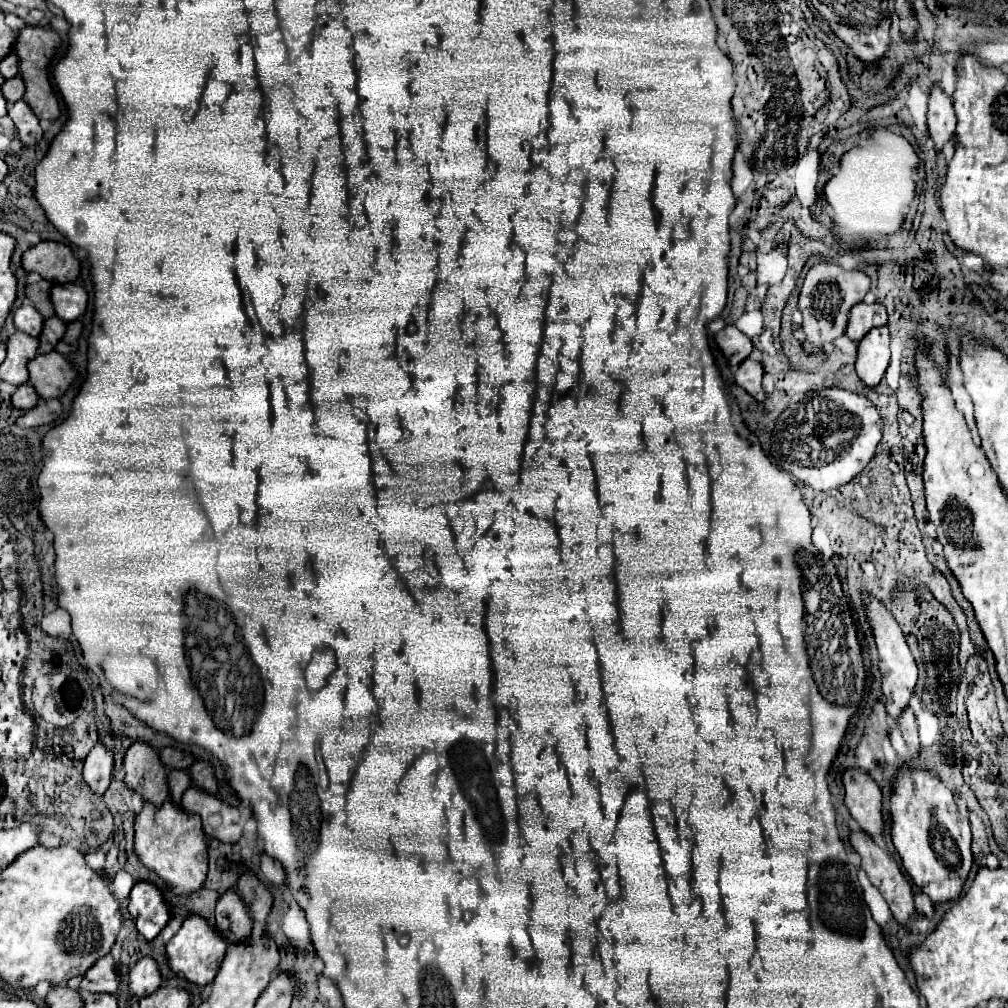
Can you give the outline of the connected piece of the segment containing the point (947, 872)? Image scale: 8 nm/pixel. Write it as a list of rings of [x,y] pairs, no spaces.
[[[898,768],[894,780],[892,780],[892,796],[890,796],[890,820],[892,820],[892,844],[900,852],[902,866],[912,878],[912,882],[926,892],[934,904],[956,900],[962,892],[962,886],[968,878],[970,866],[972,866],[972,852],[970,852],[970,822],[962,820],[958,816],[958,806],[954,802],[952,790],[940,782],[936,774],[930,770],[920,768]]]

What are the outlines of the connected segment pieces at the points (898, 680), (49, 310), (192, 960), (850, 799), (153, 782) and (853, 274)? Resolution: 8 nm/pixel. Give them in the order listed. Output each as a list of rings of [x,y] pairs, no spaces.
[[[862,594],[862,600],[866,606],[866,618],[872,628],[876,648],[878,648],[878,668],[882,674],[882,692],[884,692],[886,710],[888,710],[890,720],[896,720],[900,716],[900,712],[904,710],[904,706],[908,706],[910,694],[914,692],[914,686],[918,680],[918,668],[916,668],[914,656],[904,640],[904,634],[902,634],[898,622],[892,618],[890,610],[884,604],[880,604],[880,600],[874,598],[872,594]]]
[[[40,280],[40,282],[36,282],[36,284],[28,284],[26,286],[26,296],[34,302],[34,306],[36,306],[36,310],[40,310],[40,314],[44,316],[44,318],[52,318],[52,316],[56,316],[56,312],[54,312],[54,308],[52,308],[52,302],[50,302],[50,290],[52,290],[52,282],[48,282],[48,280]]]
[[[188,914],[186,920],[184,920],[184,924],[182,924],[182,928],[166,944],[170,968],[176,974],[182,974],[186,980],[196,982],[200,986],[206,986],[218,974],[218,968],[220,968],[220,964],[224,960],[228,944],[230,942],[204,916],[200,916],[200,914]]]
[[[848,768],[842,774],[844,784],[844,804],[860,828],[874,836],[882,832],[882,792],[868,772],[858,768]]]
[[[134,742],[124,756],[124,770],[124,782],[132,790],[142,792],[144,800],[160,804],[168,798],[168,770],[160,760],[160,752],[150,744]]]
[[[816,264],[808,270],[802,292],[800,292],[800,312],[802,312],[802,332],[804,342],[802,348],[806,354],[822,354],[818,346],[826,342],[834,342],[838,336],[844,334],[848,324],[848,314],[854,304],[858,304],[864,294],[870,290],[870,278],[862,270],[844,270],[836,264]]]

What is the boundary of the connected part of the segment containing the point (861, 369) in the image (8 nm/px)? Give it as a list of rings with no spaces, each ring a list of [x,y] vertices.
[[[872,328],[858,344],[856,372],[868,386],[878,386],[890,362],[890,336],[888,328]]]

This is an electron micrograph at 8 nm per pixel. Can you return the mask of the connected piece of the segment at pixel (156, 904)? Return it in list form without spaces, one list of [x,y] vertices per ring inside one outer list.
[[[136,882],[128,910],[136,916],[136,928],[146,940],[154,940],[170,920],[170,904],[152,882]]]

